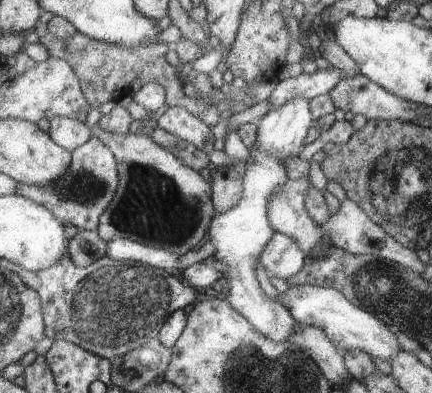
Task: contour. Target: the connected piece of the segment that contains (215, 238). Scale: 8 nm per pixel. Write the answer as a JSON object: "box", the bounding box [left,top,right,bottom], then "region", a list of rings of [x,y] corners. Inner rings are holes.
{"box":[207,97,313,342],"region":[[[297,97],[289,103],[269,111],[258,121],[259,139],[257,147],[251,149],[253,161],[245,163],[245,173],[243,173],[243,195],[237,207],[216,213],[213,223],[209,225],[207,240],[215,249],[213,259],[223,261],[225,265],[224,291],[225,298],[234,305],[241,315],[249,318],[259,333],[275,342],[287,342],[289,337],[297,333],[297,323],[293,314],[285,305],[279,301],[273,301],[267,297],[257,281],[255,267],[260,261],[265,246],[275,237],[275,229],[271,227],[269,221],[269,207],[271,207],[271,197],[275,191],[285,187],[291,177],[285,169],[285,161],[300,157],[300,153],[305,149],[305,139],[313,127],[313,110],[311,100]]]}

